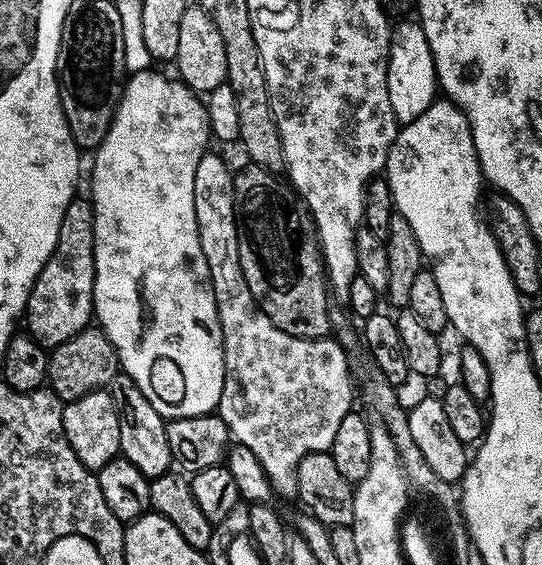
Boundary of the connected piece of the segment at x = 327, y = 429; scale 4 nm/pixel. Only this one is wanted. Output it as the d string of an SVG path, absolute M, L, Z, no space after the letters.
M209 150L204 153L203 158L198 162L198 170L194 174L194 214L198 222L198 238L202 242L202 254L206 254L206 266L210 266L212 275L212 285L214 286L214 298L218 306L218 318L222 326L222 342L224 343L224 385L222 386L222 398L218 415L225 420L225 424L231 433L231 439L236 444L246 446L258 457L258 462L262 462L262 470L266 470L266 478L272 483L273 493L279 496L297 495L298 486L298 462L306 458L306 454L315 452L326 452L331 449L334 442L334 434L338 431L338 426L346 414L353 411L352 404L352 372L348 369L349 353L339 340L335 338L321 338L318 340L303 340L297 336L286 334L266 318L266 314L256 305L254 294L250 294L250 286L246 286L246 274L242 274L242 262L238 258L238 230L236 229L236 211L234 210L234 186L232 185L233 169L228 169L228 164L220 156L215 156L215 151Z

